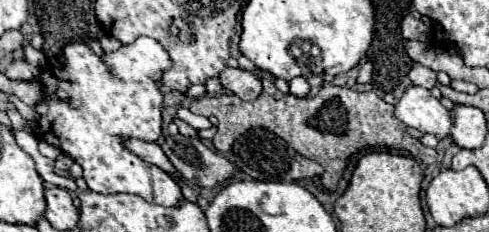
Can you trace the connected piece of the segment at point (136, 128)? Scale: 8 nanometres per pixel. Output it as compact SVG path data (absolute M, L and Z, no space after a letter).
M139 36L117 52L95 54L89 44L67 44L63 62L43 66L39 82L43 96L33 104L39 114L33 130L39 140L53 144L73 162L81 164L83 178L93 192L129 192L151 204L175 206L181 198L177 182L157 166L143 162L125 142L139 138L157 142L163 134L163 92L159 80L173 66L167 50L153 38Z

